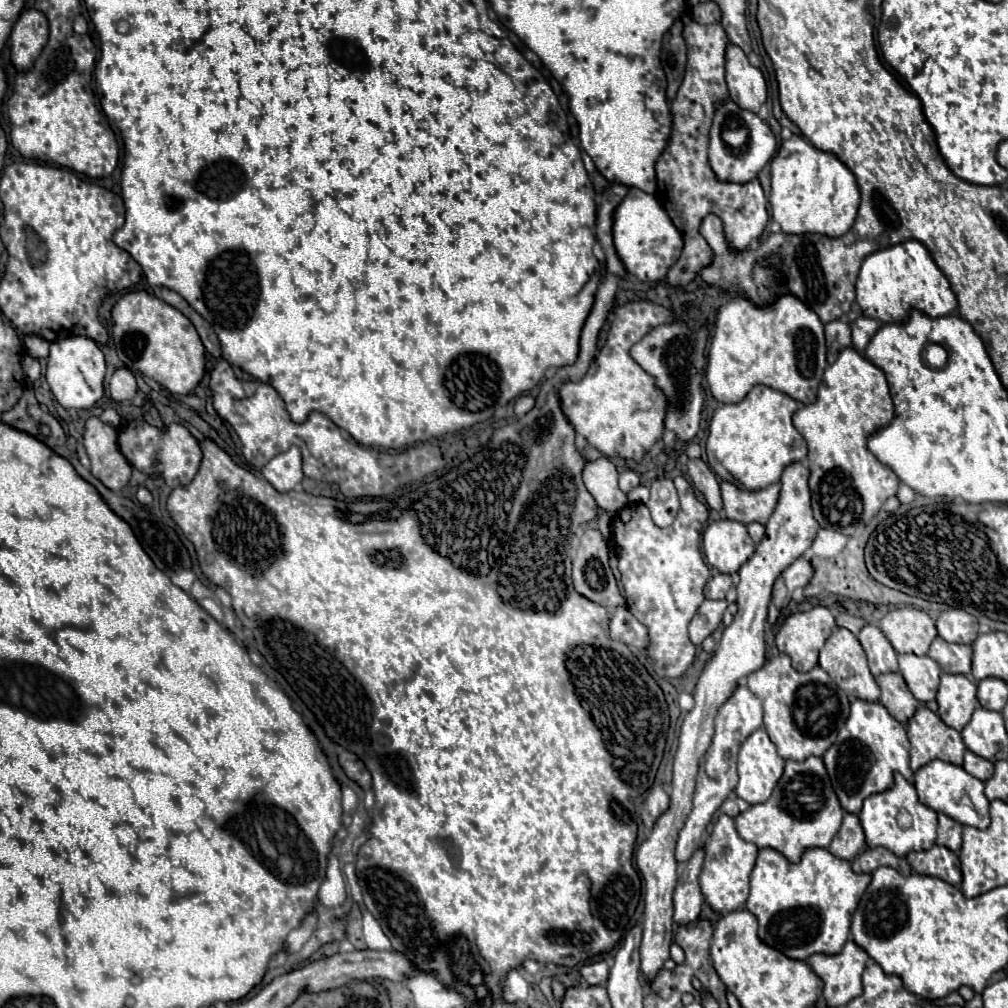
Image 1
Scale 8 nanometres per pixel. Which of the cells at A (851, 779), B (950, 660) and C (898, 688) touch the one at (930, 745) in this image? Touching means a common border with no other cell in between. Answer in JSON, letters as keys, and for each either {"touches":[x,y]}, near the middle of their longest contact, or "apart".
{"A":{"touches":[909,749]},"B":"apart","C":{"touches":[912,715]}}

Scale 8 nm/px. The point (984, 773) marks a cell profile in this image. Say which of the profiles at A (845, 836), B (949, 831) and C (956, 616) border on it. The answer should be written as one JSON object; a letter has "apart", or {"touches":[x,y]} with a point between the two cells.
{"A":"apart","B":"apart","C":"apart"}

